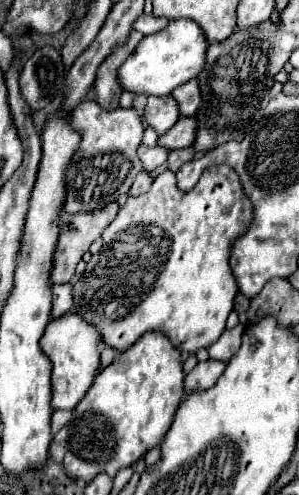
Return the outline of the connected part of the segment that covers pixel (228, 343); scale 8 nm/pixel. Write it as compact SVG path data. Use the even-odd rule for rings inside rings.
M241 324L237 328L233 328L233 330L225 330L221 334L221 338L207 348L209 350L209 356L215 358L215 360L227 362L239 350L239 346L241 346L241 334L243 334L243 326ZM215 348L219 348L219 354L215 354ZM221 352L225 352L229 356L221 356Z

